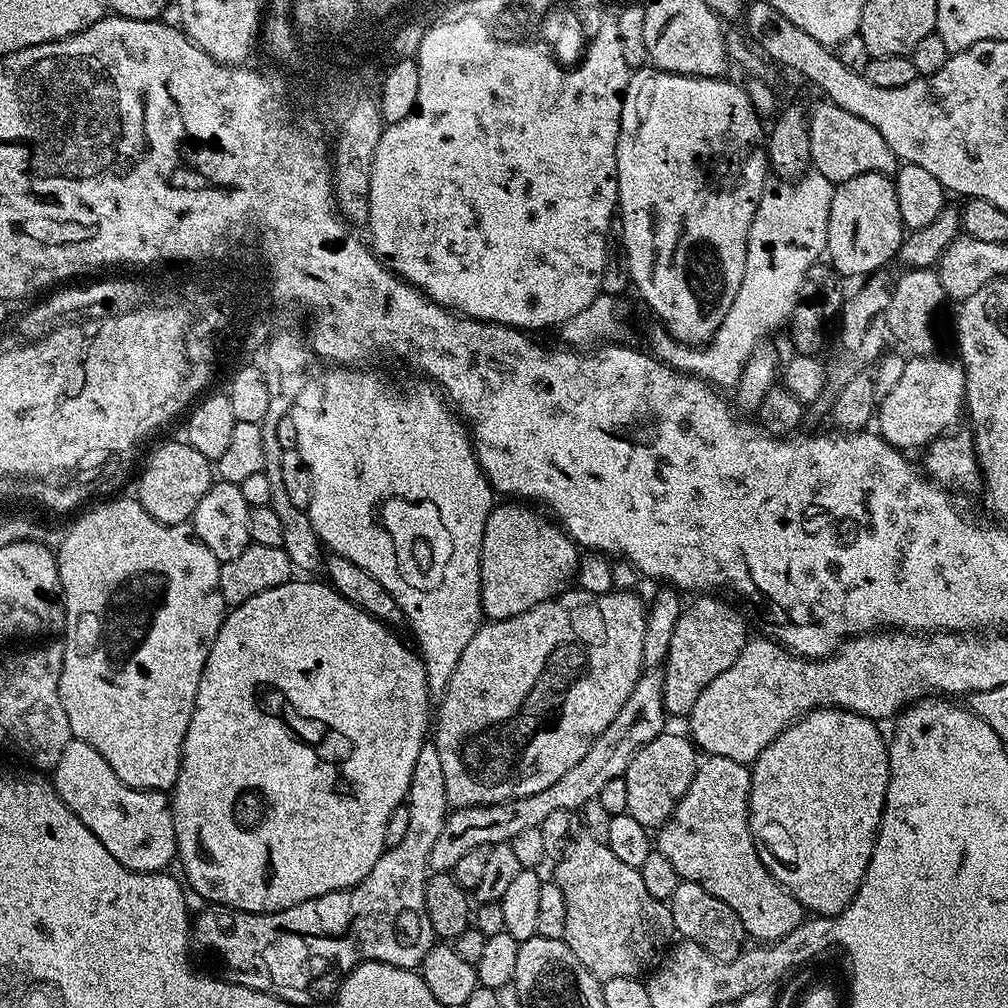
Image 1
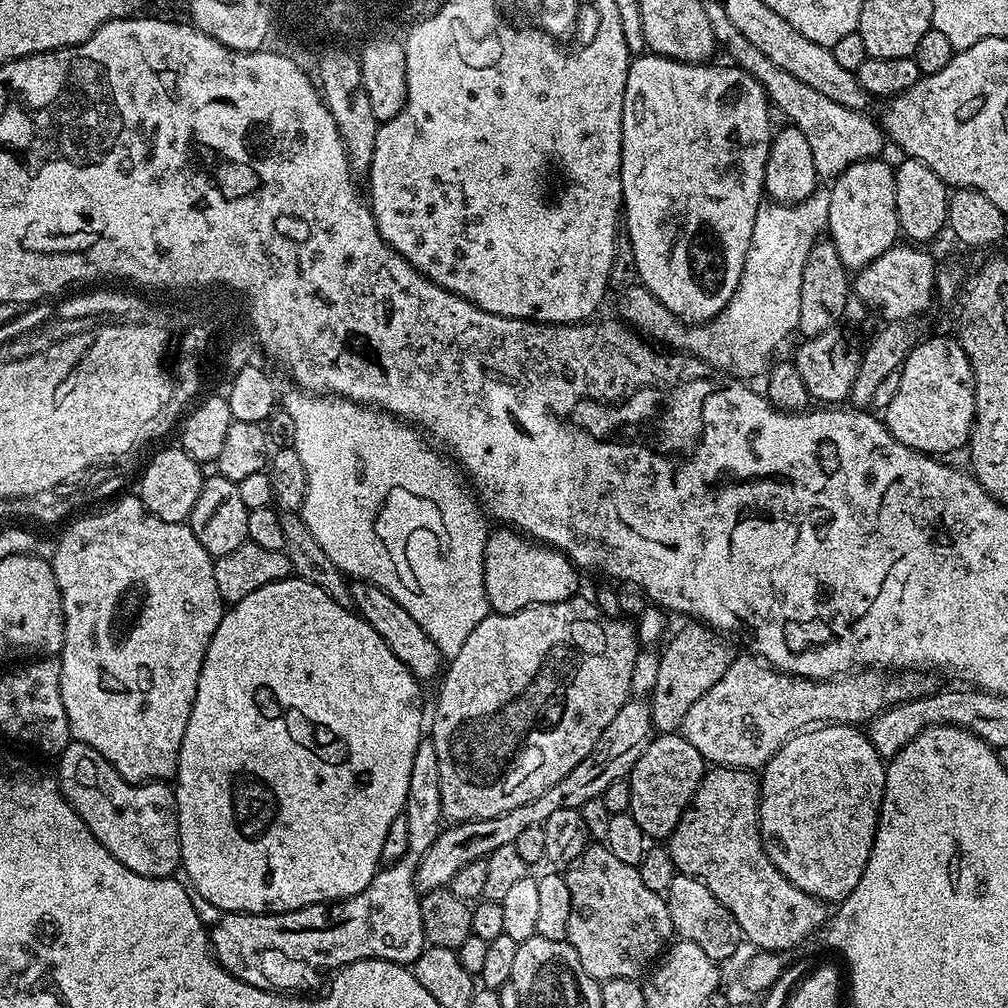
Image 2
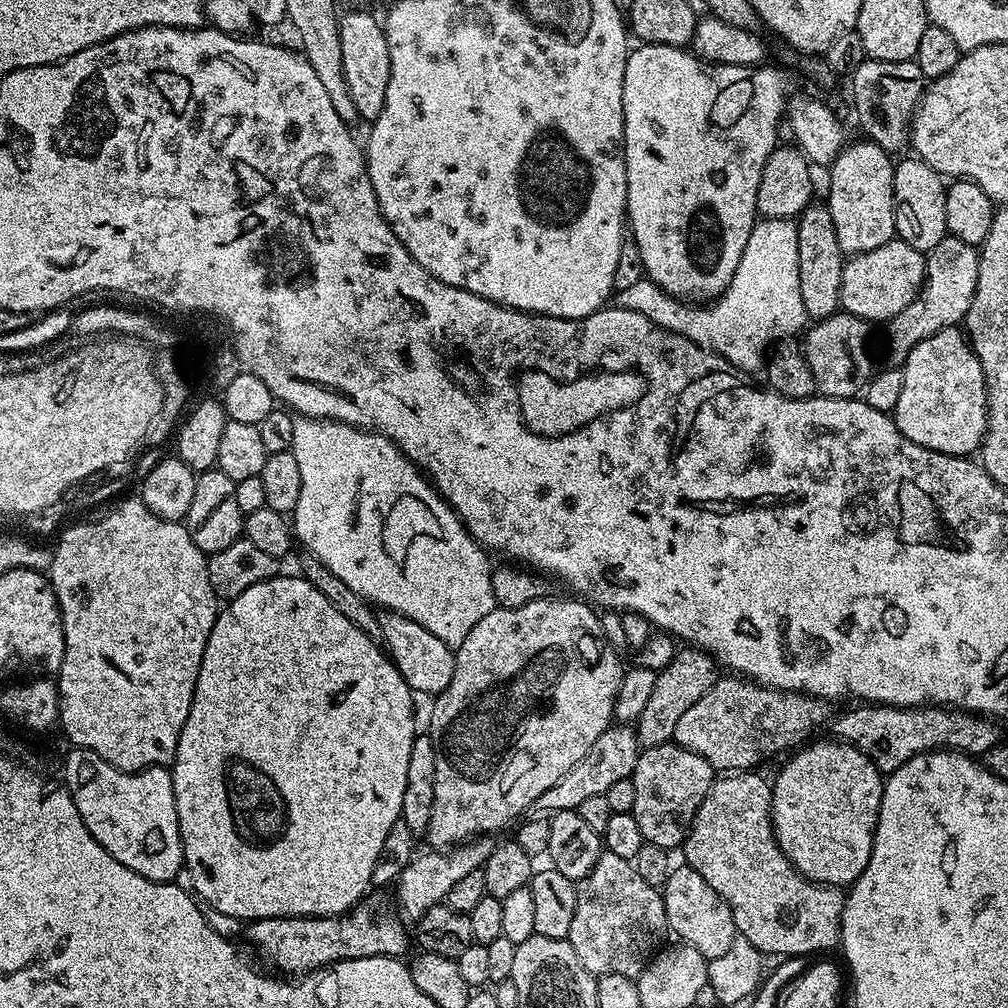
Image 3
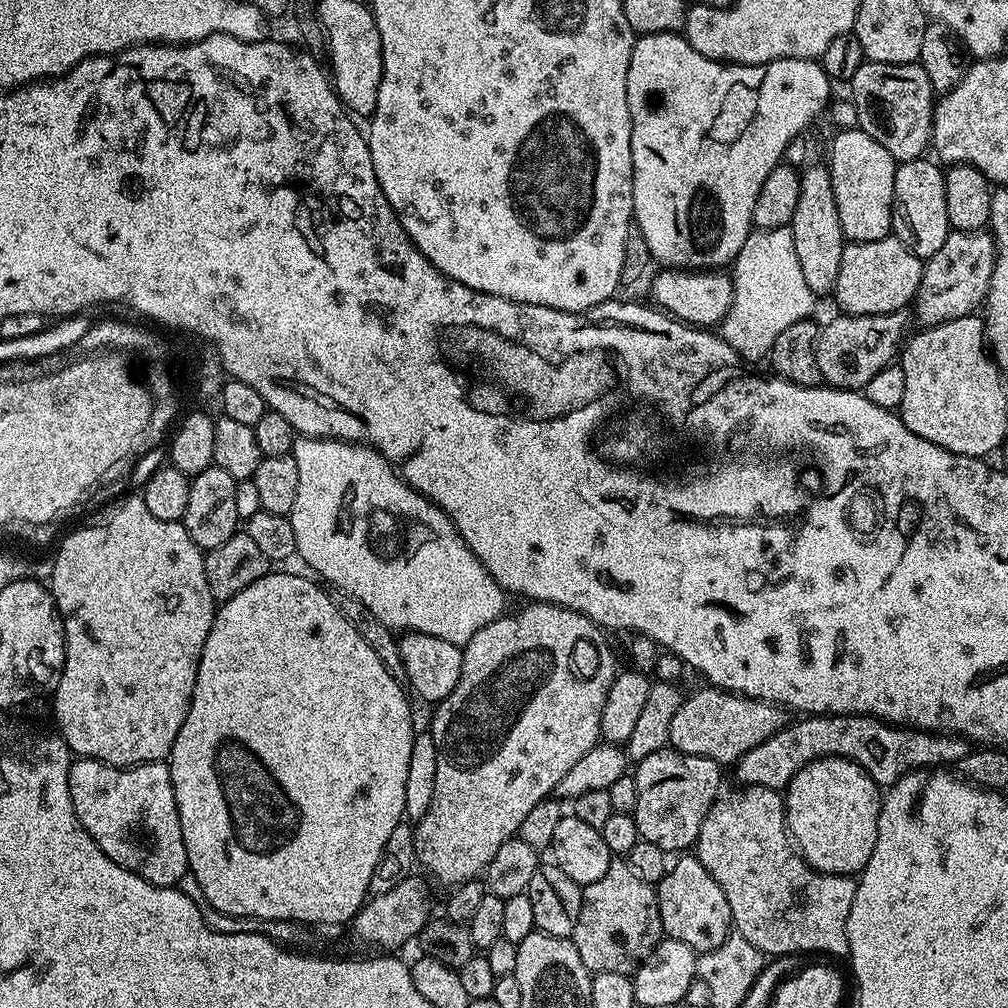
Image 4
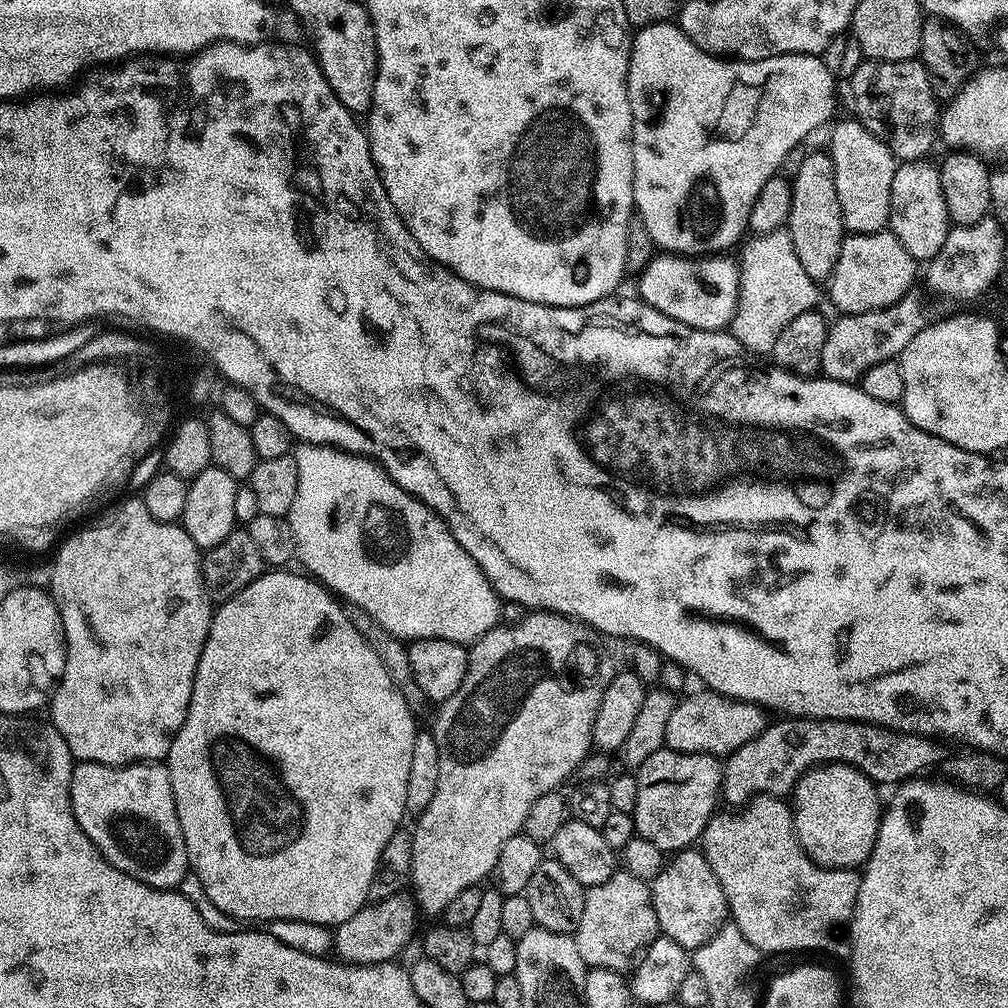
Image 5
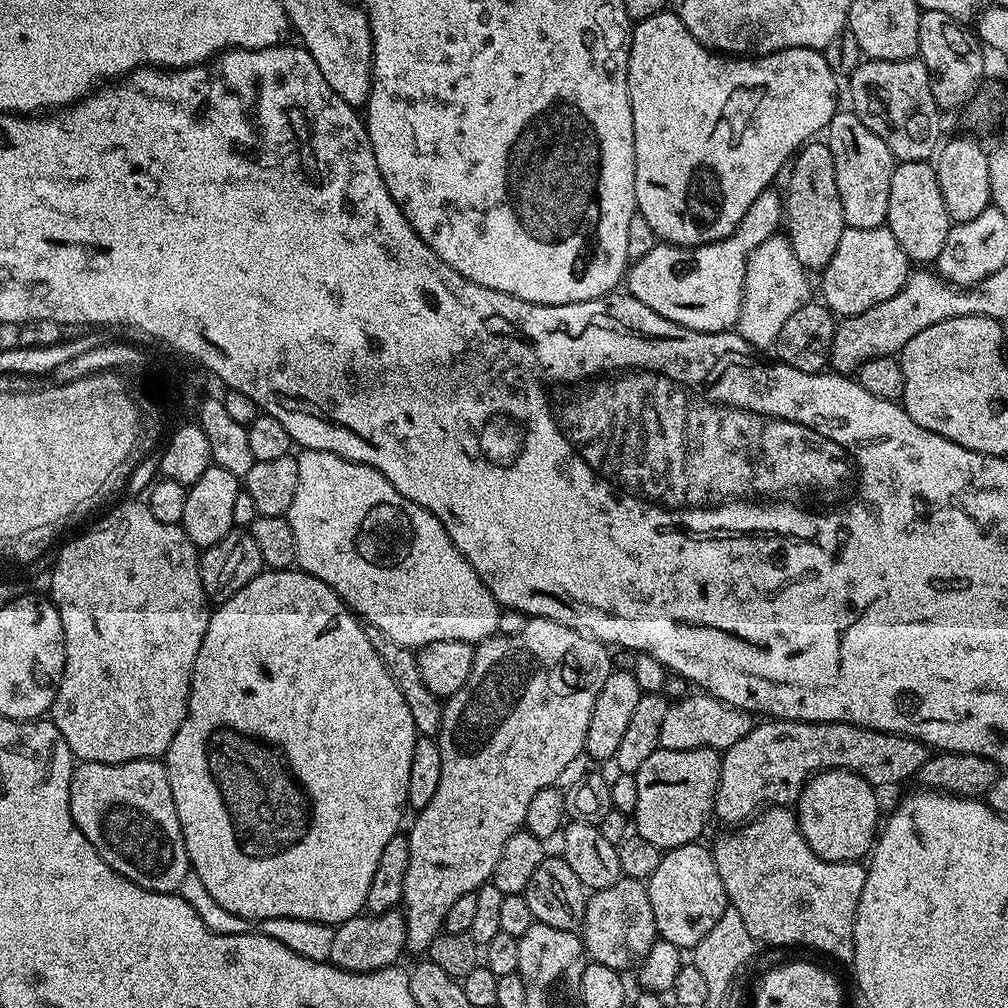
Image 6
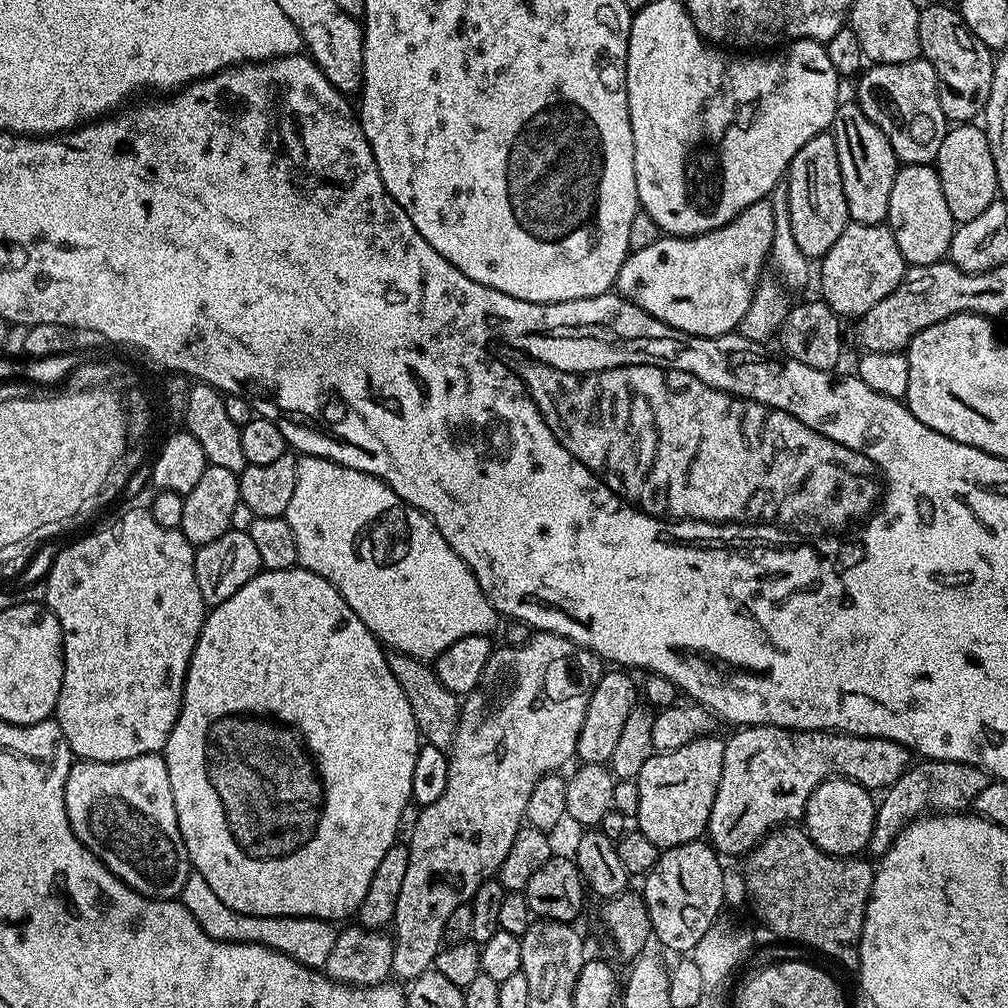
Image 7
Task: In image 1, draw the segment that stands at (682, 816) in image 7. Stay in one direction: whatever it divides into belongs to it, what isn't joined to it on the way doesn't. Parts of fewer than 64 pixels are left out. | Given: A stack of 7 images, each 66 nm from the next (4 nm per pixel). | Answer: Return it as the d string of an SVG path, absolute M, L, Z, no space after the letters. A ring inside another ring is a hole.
M665 730L658 738L646 742L646 746L642 746L634 758L630 758L630 766L623 774L627 812L637 822L642 822L644 828L656 830L665 824L678 806L682 794L690 790L690 782L694 782L698 749L687 735L684 736Z

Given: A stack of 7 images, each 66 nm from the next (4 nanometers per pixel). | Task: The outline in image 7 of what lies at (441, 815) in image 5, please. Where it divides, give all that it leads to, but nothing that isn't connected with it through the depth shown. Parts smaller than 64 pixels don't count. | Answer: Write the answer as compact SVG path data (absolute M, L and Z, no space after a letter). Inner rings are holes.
M536 632L525 644L516 644L513 648L497 647L493 651L491 658L486 662L483 680L474 691L463 697L460 706L460 721L458 722L458 730L454 734L454 742L450 749L448 761L450 778L446 782L446 794L442 794L442 798L438 798L438 802L423 805L419 809L420 817L416 820L416 829L413 830L412 840L410 839L408 844L410 866L406 866L406 878L402 878L402 890L398 893L398 906L396 907L396 919L394 921L396 932L394 931L393 977L404 982L410 982L418 974L425 972L427 968L433 967L436 956L445 943L444 931L450 914L454 914L454 910L458 910L458 906L469 903L478 890L478 886L482 886L484 880L491 880L499 873L506 854L510 854L510 846L514 846L514 838L518 834L518 830L525 823L526 802L530 802L530 794L534 791L534 786L542 777L559 773L560 767L568 759L571 761L575 757L582 722L586 718L586 706L590 706L592 687L600 681L605 668L605 661L601 660L596 653L591 652L589 648L584 648L581 644L575 644L573 640L567 640L553 632Z

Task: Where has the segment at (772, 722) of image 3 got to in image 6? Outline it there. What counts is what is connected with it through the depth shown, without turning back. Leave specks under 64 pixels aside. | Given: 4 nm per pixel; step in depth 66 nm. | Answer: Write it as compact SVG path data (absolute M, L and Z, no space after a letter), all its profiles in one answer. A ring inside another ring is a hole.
M695 694L685 700L669 703L666 719L662 722L660 747L666 750L694 750L695 748L715 748L723 750L734 746L741 738L746 738L754 726L751 712L743 712L729 704L723 704L718 698L707 694Z

